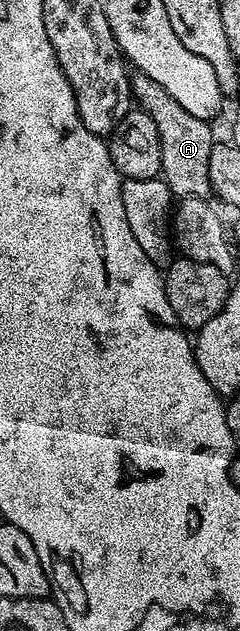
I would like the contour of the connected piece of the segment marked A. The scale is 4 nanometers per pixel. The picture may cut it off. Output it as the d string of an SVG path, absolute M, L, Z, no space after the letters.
M137 71L132 74L131 88L133 91L133 101L138 105L140 112L151 115L159 131L161 139L161 168L164 180L167 182L174 198L183 197L203 197L208 198L213 192L211 179L209 178L209 168L211 167L211 149L215 144L213 138L212 124L209 121L199 119L183 106L164 88L154 77L149 76L144 71Z

